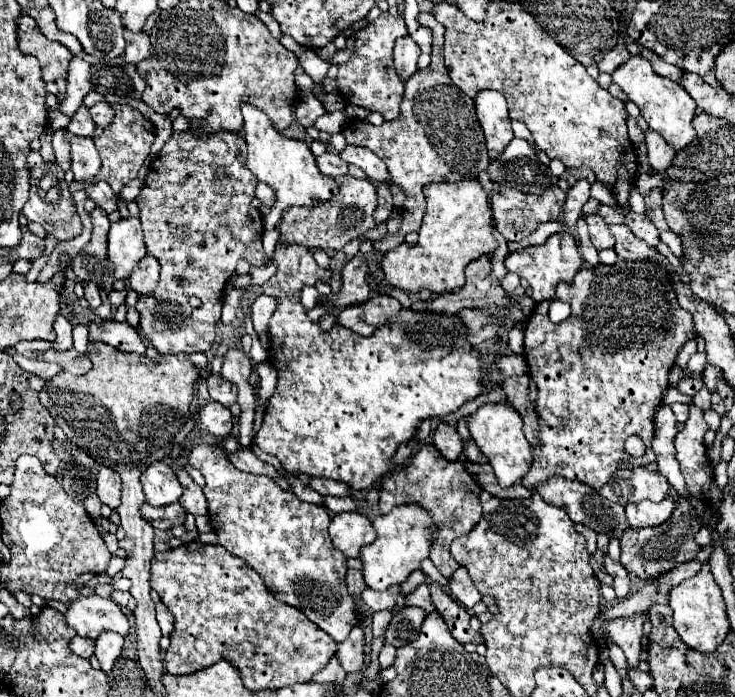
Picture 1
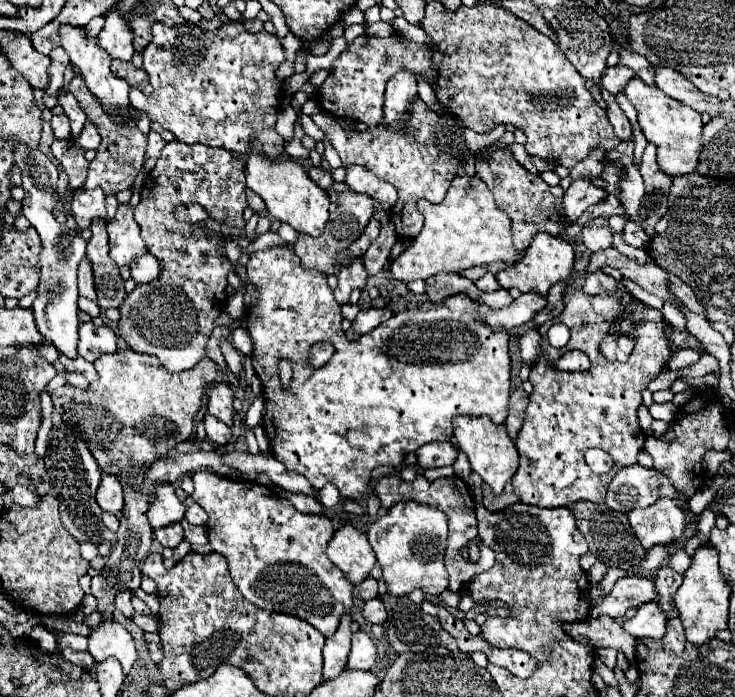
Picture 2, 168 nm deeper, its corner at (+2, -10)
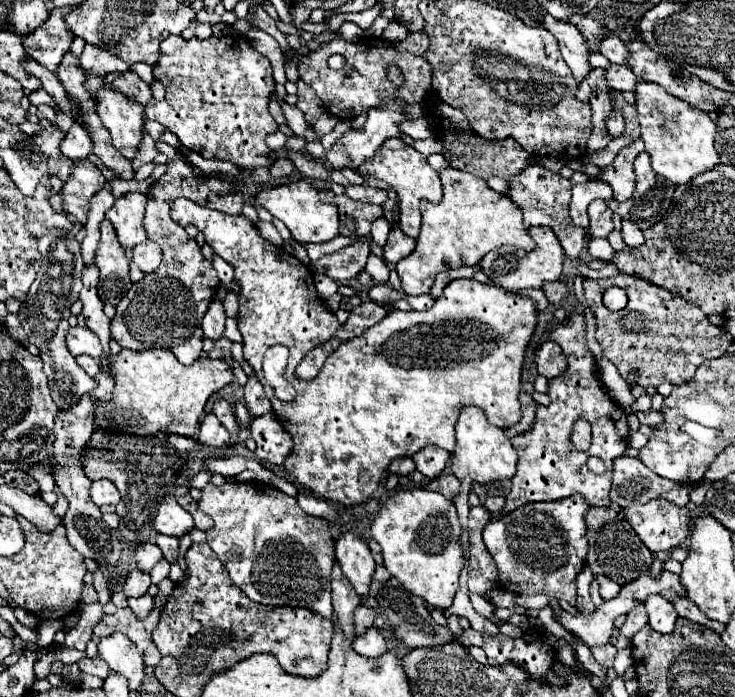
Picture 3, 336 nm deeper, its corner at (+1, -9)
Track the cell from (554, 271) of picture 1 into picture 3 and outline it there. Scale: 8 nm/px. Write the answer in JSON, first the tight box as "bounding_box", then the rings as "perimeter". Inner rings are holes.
{"bounding_box":[480,226,564,292],"perimeter":[[[533,226],[528,230],[531,238],[536,240],[536,248],[532,252],[508,252],[508,246],[496,248],[492,252],[488,252],[482,260],[480,260],[480,270],[490,278],[490,282],[494,286],[504,288],[506,292],[518,292],[524,288],[542,288],[544,282],[554,282],[560,278],[562,274],[562,262],[564,262],[564,252],[562,246],[556,238],[556,234],[552,232],[552,228],[548,226]]]}

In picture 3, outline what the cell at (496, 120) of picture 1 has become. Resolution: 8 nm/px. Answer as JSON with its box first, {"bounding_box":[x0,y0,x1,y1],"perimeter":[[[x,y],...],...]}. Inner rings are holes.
{"bounding_box":[510,164,586,260],"perimeter":[[[532,164],[526,170],[522,170],[522,174],[518,174],[518,178],[510,180],[510,198],[514,200],[516,206],[520,206],[524,210],[524,226],[550,226],[554,230],[554,234],[558,236],[564,254],[568,258],[576,260],[586,246],[584,244],[586,228],[580,228],[570,220],[570,214],[568,214],[570,188],[572,188],[572,184],[568,178],[564,178],[556,172],[550,172],[538,164]]]}

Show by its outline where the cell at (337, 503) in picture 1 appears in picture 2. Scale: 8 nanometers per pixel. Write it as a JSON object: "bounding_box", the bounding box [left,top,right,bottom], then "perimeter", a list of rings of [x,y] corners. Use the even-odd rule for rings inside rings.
{"bounding_box":[281,491,325,513],"perimeter":[[[281,491],[283,497],[289,497],[291,503],[301,511],[301,513],[325,513],[325,507],[319,503],[317,497],[307,497],[307,495],[299,495],[299,493],[289,493],[289,491]]]}

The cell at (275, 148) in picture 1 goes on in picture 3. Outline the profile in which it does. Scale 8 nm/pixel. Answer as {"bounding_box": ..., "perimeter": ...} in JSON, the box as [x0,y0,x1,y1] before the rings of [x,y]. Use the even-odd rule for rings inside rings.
{"bounding_box":[256,180,340,244],"perimeter":[[[298,180],[288,186],[272,188],[272,190],[262,190],[256,196],[258,204],[266,208],[274,218],[282,220],[286,228],[290,230],[292,238],[300,244],[322,244],[340,234],[338,230],[338,208],[334,204],[324,204],[318,198],[318,190],[312,186],[310,180]]]}

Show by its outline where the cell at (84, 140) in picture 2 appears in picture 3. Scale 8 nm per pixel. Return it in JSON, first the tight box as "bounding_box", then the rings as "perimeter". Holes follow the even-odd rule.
{"bounding_box":[60,124,92,160],"perimeter":[[[74,124],[60,142],[60,152],[70,160],[84,160],[92,152],[92,140],[82,126]]]}

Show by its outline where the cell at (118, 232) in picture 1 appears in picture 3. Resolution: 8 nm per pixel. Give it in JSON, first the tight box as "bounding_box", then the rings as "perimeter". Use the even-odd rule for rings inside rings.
{"bounding_box":[106,192,146,248],"perimeter":[[[126,192],[120,196],[106,212],[106,218],[114,224],[118,240],[122,248],[134,248],[136,244],[146,242],[146,230],[142,226],[144,210],[146,210],[146,196],[140,192]]]}

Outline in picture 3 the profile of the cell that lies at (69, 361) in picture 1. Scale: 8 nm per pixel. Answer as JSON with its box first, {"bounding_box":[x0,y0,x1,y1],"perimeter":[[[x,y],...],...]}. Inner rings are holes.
{"bounding_box":[76,355,99,377],"perimeter":[[[88,355],[77,356],[76,361],[90,377],[96,376],[99,372],[98,362]]]}

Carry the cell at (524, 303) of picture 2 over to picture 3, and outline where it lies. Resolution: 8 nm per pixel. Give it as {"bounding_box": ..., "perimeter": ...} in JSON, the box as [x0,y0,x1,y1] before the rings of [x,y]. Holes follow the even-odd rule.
{"bounding_box":[544,282,568,304],"perimeter":[[[548,282],[544,290],[546,290],[546,294],[548,294],[550,304],[562,304],[564,298],[568,296],[568,286],[562,284],[562,282]]]}

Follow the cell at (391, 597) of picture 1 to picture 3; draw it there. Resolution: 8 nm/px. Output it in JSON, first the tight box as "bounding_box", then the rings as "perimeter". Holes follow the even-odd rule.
{"bounding_box":[354,606,378,636],"perimeter":[[[358,606],[358,610],[354,612],[354,636],[366,634],[366,630],[372,628],[372,622],[374,622],[376,614],[378,612],[370,606]]]}

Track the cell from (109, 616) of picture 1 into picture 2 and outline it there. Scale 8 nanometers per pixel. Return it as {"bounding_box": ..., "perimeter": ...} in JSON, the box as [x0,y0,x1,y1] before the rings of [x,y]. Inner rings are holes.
{"bounding_box":[89,619,137,675],"perimeter":[[[115,619],[101,621],[97,627],[91,627],[89,633],[89,653],[93,659],[99,663],[107,657],[117,657],[119,663],[123,665],[123,673],[127,675],[137,659],[135,643],[131,633]]]}

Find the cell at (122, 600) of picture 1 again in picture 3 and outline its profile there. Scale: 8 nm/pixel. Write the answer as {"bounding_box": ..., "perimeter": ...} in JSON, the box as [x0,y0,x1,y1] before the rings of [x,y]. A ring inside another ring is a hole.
{"bounding_box":[124,568,152,598],"perimeter":[[[134,568],[134,570],[128,574],[126,582],[124,582],[124,596],[126,596],[126,598],[140,598],[140,596],[144,596],[144,594],[148,592],[150,584],[152,584],[152,582],[150,582],[150,574]]]}

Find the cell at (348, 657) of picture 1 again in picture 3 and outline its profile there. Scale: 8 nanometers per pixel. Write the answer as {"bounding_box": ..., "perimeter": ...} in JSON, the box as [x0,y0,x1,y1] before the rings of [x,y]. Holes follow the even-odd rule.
{"bounding_box":[352,628,388,658],"perimeter":[[[370,628],[362,638],[354,638],[352,646],[358,654],[368,656],[368,658],[378,658],[388,650],[384,636],[376,628]]]}

